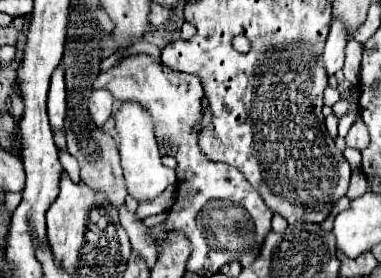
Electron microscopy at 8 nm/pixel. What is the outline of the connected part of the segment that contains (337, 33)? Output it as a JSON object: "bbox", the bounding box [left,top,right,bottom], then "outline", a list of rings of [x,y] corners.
{"bbox":[322,18,350,76],"outline":[[[334,18],[326,46],[324,46],[324,56],[322,56],[328,76],[332,76],[334,72],[338,72],[344,66],[344,54],[346,54],[348,40],[350,40],[350,36],[346,32],[346,26],[342,26],[340,18]]]}

